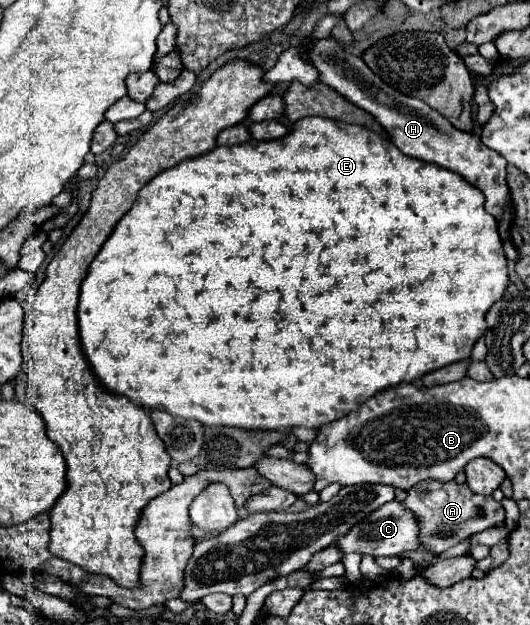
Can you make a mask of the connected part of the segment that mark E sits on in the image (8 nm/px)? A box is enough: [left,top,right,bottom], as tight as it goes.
[78,116,510,430]

